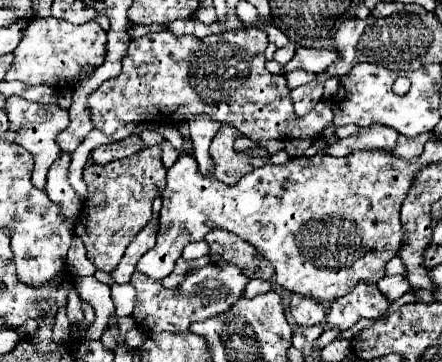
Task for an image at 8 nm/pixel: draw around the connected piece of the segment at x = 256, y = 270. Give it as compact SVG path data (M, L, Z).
M212 228L204 240L210 244L212 264L214 262L232 262L240 266L242 272L250 278L270 280L274 276L272 264L260 252L256 252L252 244L242 242L242 238L238 238L236 234Z

